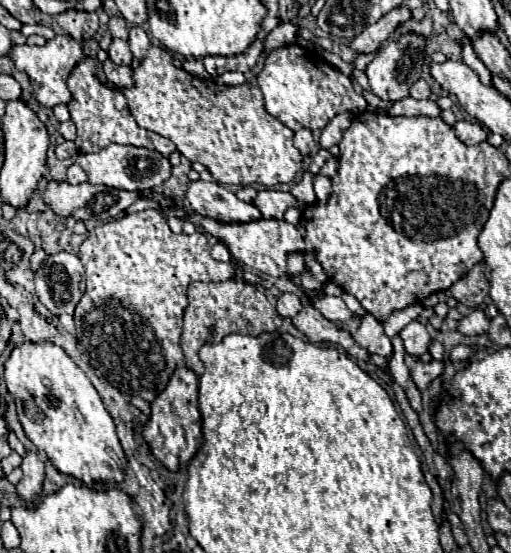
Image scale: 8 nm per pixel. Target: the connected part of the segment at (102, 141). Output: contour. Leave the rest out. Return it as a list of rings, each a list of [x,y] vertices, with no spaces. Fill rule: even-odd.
[[[86,57],[78,67],[74,67],[74,71],[68,77],[68,89],[72,93],[68,109],[70,109],[70,117],[76,125],[76,141],[74,141],[76,149],[80,153],[94,153],[94,151],[108,147],[110,143],[120,143],[120,145],[136,145],[136,147],[156,149],[162,155],[170,157],[170,153],[176,149],[174,143],[170,143],[170,139],[166,139],[158,133],[140,129],[126,105],[126,97],[116,89],[106,89],[94,77],[94,69],[96,69],[96,59]]]

